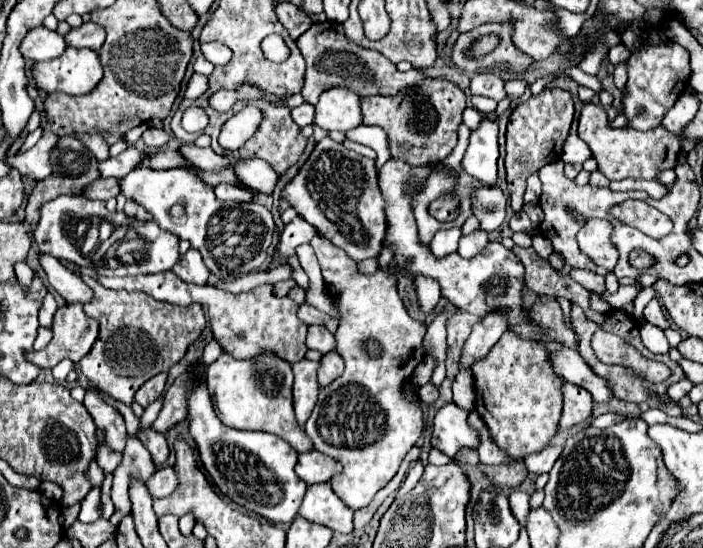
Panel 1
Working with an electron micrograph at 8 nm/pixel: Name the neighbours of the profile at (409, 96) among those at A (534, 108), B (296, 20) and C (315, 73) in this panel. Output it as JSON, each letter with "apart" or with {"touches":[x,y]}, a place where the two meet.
{"A":"apart","B":"apart","C":{"touches":[396,93]}}

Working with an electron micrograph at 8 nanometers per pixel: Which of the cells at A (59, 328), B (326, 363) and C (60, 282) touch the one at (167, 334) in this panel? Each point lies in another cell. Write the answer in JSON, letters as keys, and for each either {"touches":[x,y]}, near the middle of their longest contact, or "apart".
{"A":{"touches":[97,333]},"B":"apart","C":{"touches":[90,288]}}

